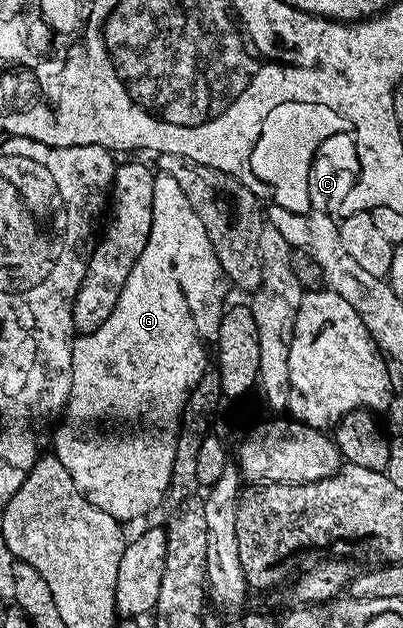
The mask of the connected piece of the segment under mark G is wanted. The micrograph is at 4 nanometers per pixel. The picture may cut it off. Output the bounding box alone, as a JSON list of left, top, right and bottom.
[52,173,228,524]

